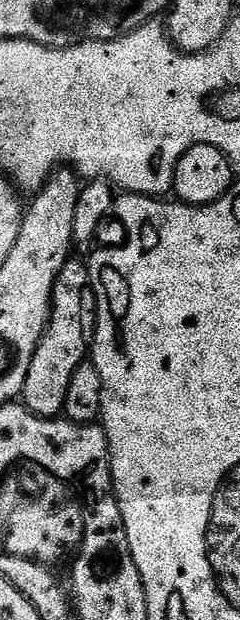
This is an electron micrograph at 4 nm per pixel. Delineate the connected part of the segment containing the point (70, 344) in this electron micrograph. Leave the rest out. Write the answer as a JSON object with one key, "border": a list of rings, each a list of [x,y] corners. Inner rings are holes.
{"border":[[[76,257],[69,258],[68,264],[62,269],[62,273],[58,273],[58,277],[54,281],[52,314],[48,316],[48,327],[30,361],[30,373],[26,373],[26,385],[22,396],[24,406],[29,407],[35,415],[41,415],[44,419],[55,419],[63,412],[66,389],[70,389],[70,377],[74,377],[80,364],[85,362],[90,343],[86,335],[84,339],[84,295],[86,299],[89,287],[87,262],[79,263]]]}

